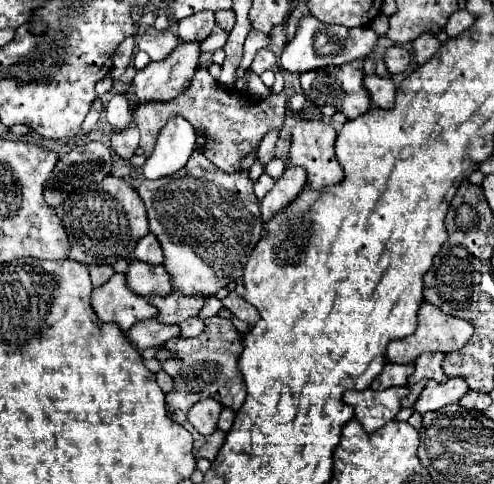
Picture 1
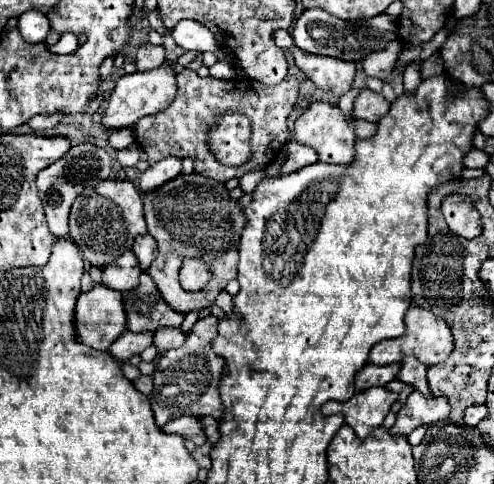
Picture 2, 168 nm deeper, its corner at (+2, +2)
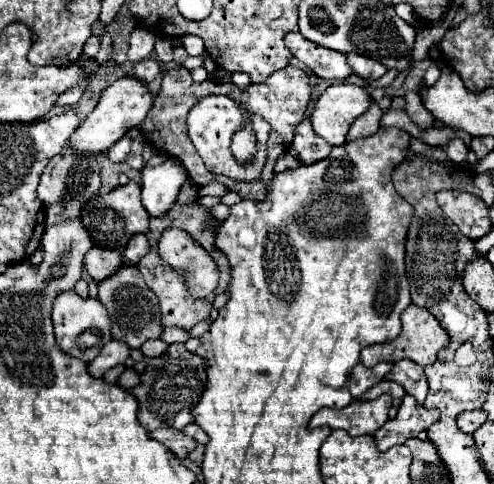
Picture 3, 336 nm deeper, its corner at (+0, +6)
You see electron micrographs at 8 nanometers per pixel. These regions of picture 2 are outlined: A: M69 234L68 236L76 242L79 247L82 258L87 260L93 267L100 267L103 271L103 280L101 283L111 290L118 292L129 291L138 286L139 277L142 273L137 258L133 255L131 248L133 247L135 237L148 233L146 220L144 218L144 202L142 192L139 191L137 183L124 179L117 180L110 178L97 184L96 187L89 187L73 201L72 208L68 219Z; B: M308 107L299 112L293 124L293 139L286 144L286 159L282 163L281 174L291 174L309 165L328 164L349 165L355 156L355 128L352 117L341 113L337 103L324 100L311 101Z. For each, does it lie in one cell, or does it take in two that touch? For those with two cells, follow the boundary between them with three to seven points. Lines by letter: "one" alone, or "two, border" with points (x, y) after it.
A: two, border (130, 251), (121, 253), (109, 263), (100, 267)
B: two, border (293, 140), (298, 140), (302, 144), (313, 148), (317, 153), (319, 163)

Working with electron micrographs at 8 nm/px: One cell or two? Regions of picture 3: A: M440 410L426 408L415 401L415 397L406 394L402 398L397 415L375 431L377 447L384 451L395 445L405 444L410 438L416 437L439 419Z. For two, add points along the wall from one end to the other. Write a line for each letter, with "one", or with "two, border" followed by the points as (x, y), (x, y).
A: one

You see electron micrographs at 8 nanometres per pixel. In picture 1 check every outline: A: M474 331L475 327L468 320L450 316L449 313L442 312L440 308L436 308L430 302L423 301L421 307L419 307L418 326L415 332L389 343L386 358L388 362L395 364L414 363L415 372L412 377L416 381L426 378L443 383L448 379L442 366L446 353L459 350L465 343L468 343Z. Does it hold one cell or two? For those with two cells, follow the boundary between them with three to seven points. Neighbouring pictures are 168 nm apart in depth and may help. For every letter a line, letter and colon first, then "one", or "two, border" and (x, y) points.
A: two, border (445, 353), (437, 350), (424, 351), (414, 363)

